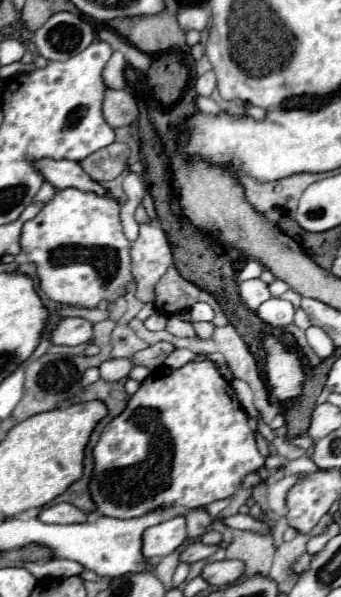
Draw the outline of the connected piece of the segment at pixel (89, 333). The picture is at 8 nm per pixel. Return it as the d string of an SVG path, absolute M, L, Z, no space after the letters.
M63 318L51 336L53 344L65 346L87 344L91 338L93 338L93 324L85 318Z

